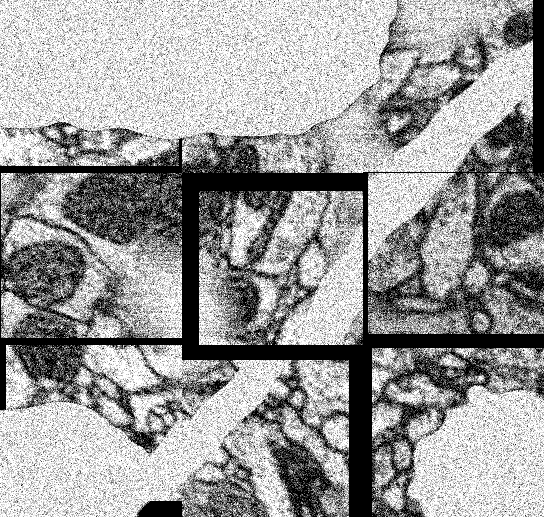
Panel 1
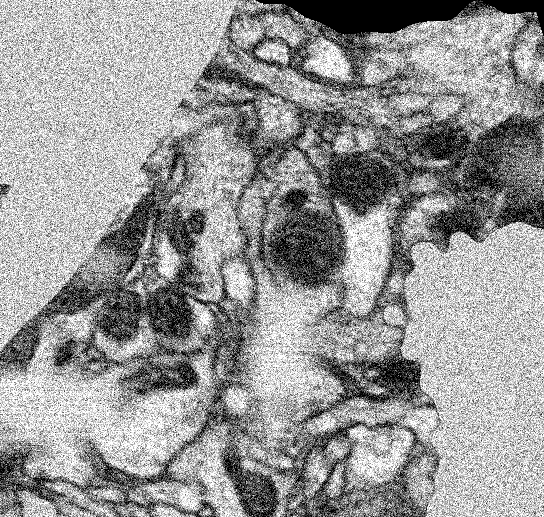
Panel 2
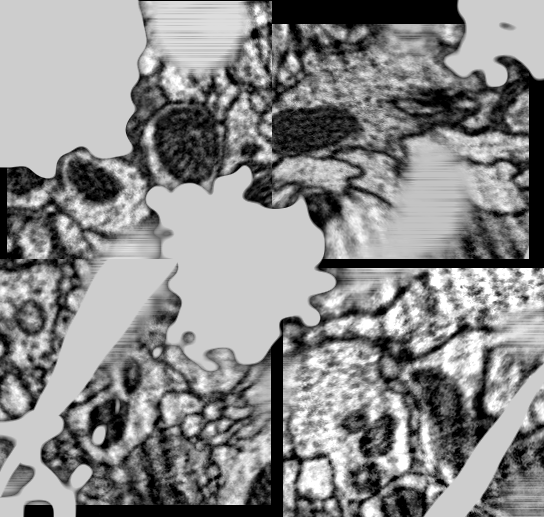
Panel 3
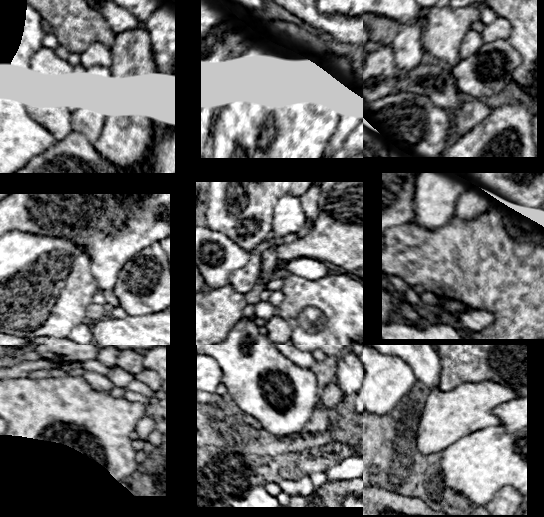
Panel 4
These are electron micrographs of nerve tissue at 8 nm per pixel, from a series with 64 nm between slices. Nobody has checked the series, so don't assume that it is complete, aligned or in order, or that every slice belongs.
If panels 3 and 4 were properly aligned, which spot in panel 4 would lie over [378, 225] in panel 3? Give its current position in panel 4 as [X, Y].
[472, 458]

